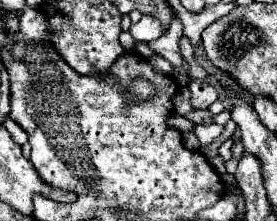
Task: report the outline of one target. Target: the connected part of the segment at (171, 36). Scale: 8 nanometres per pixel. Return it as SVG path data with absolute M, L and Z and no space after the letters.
M174 16L174 20L170 22L170 28L168 28L170 32L166 32L164 36L160 36L158 40L152 40L152 42L148 42L148 48L152 50L152 52L156 52L158 56L164 56L166 60L170 60L172 62L172 66L176 68L176 74L174 74L174 78L176 78L176 82L180 84L180 86L186 86L188 84L188 78L180 78L180 74L178 74L178 70L182 68L182 54L180 54L180 48L178 48L178 40L180 40L180 36L182 36L182 28L180 28L180 20Z

